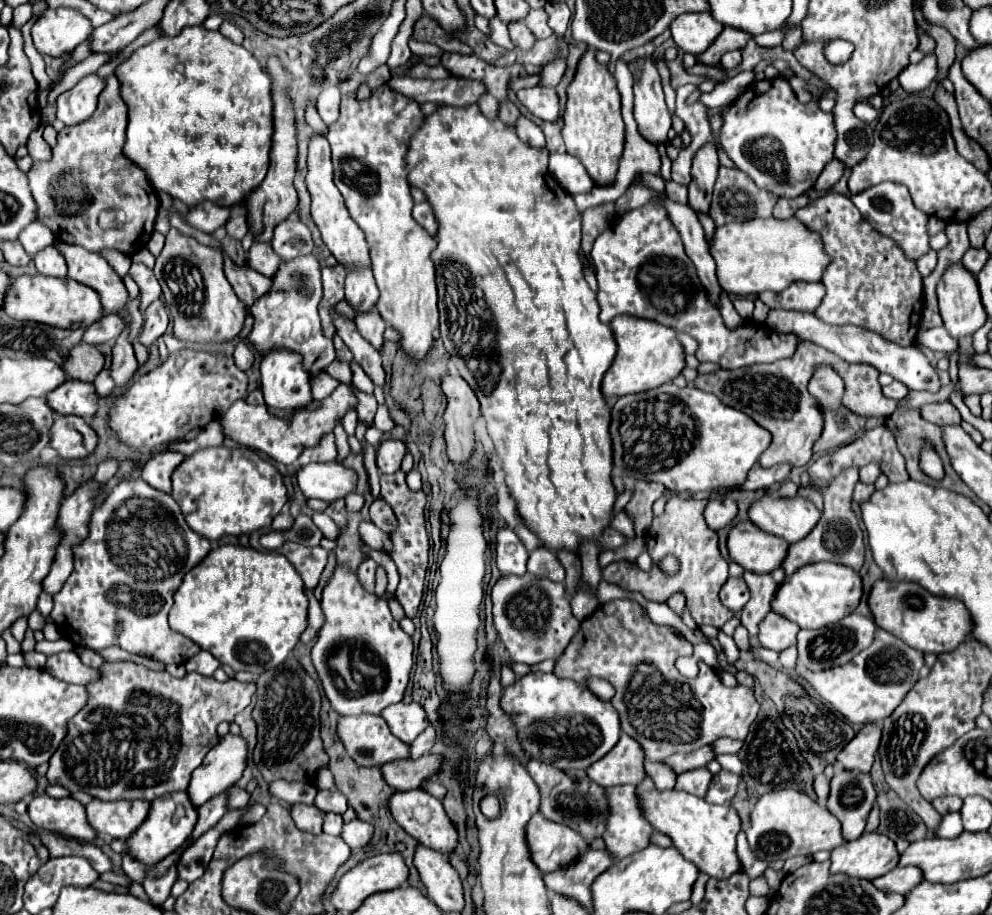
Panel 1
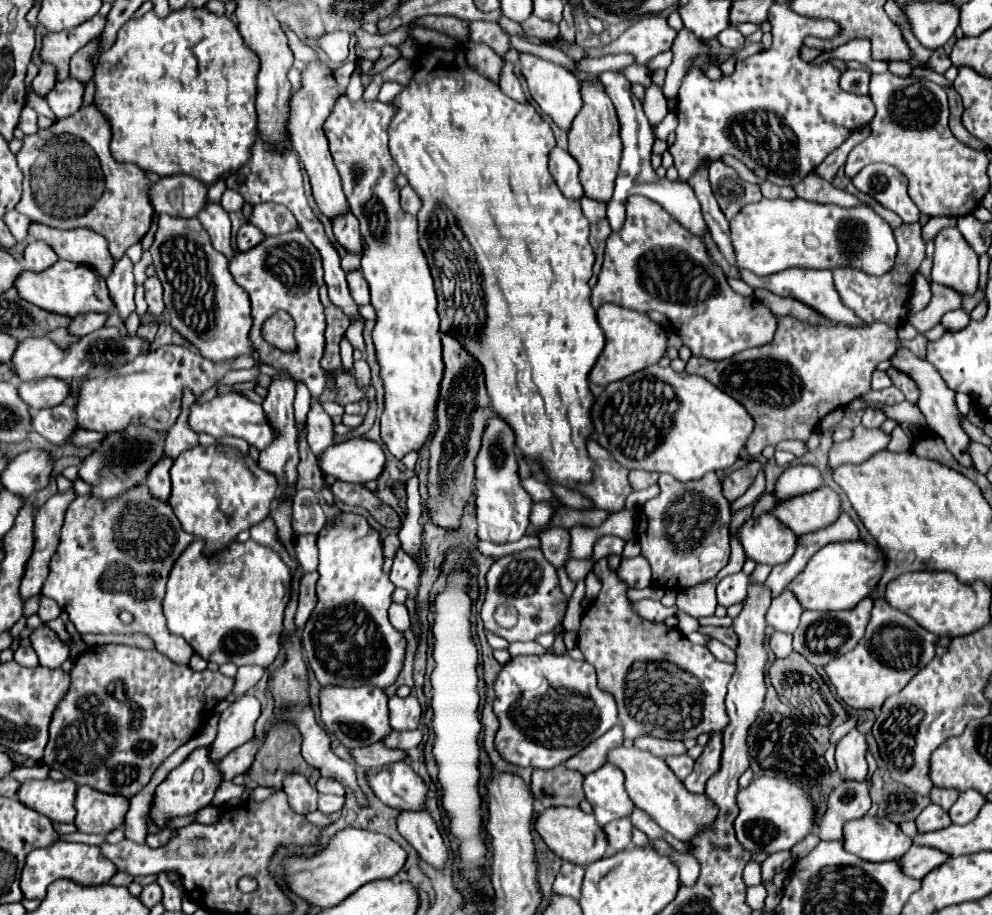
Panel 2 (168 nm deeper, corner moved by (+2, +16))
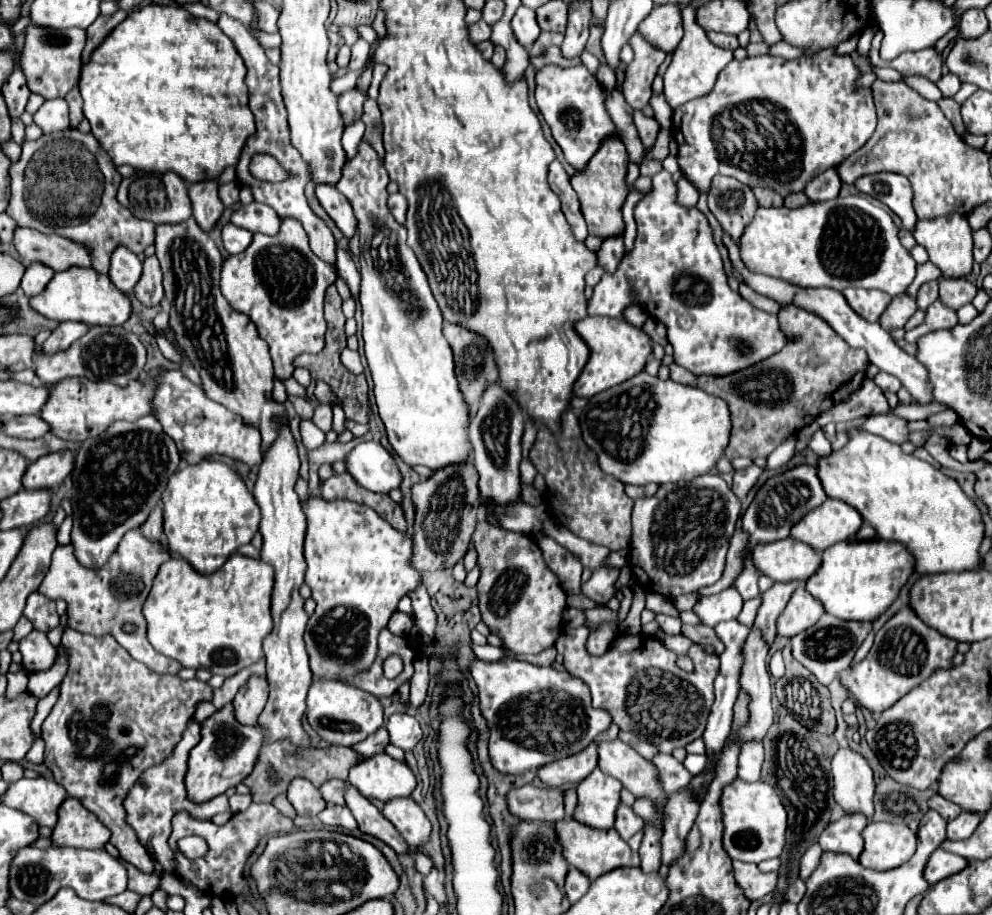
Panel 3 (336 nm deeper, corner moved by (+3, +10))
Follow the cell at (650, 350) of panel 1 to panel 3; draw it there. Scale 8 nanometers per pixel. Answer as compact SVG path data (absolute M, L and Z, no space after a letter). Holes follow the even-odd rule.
M586 316L576 324L578 334L588 342L590 346L590 360L584 366L580 378L574 384L574 394L590 398L594 394L600 394L616 384L622 384L630 380L634 374L642 372L650 354L652 354L652 340L642 330L632 326L624 318L608 318L608 316Z

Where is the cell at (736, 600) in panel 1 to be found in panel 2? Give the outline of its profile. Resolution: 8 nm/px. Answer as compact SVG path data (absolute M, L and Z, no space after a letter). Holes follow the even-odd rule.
M743 572L723 578L717 584L717 602L725 608L729 608L731 604L743 602L747 598L747 584L749 584L749 578Z

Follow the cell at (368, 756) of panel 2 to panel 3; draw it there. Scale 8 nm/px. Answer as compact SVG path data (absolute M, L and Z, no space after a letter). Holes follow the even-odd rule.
M282 740L282 742L274 742L274 746L266 746L260 750L258 760L254 764L254 770L244 778L244 784L250 788L254 802L270 802L276 794L286 792L290 778L302 776L302 778L310 780L316 788L320 788L326 780L332 780L332 778L346 780L350 768L362 760L364 760L362 754L358 754L356 750L346 748L346 746L298 750L296 746L292 746L292 742Z

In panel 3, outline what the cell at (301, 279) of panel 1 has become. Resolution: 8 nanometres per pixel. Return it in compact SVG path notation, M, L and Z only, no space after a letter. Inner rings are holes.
M284 218L278 236L264 236L264 234L254 234L252 244L236 256L230 256L222 264L222 280L220 288L230 306L238 312L246 312L250 320L256 324L258 334L268 342L270 346L270 356L274 362L274 374L280 380L286 380L292 376L294 366L292 360L302 354L318 354L324 346L324 332L326 332L326 320L322 312L324 304L324 292L330 284L334 284L336 274L322 262L308 246L308 236L302 228L300 222L292 218Z

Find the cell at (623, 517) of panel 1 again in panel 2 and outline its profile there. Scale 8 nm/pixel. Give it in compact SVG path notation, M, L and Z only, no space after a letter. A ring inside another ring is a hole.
M643 556L623 558L617 574L631 588L647 588L651 584L651 568Z

